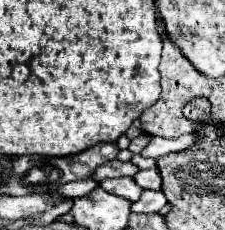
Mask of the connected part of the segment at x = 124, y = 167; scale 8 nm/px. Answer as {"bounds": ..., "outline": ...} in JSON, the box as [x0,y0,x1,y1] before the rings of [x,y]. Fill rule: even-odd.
{"bounds":[92,159,138,183],"outline":[[[117,159],[110,161],[110,163],[106,163],[106,165],[102,165],[102,167],[98,167],[92,175],[92,178],[100,183],[102,179],[106,178],[115,178],[115,177],[133,177],[138,171],[138,167],[136,165],[132,165],[129,162],[121,162]]]}

